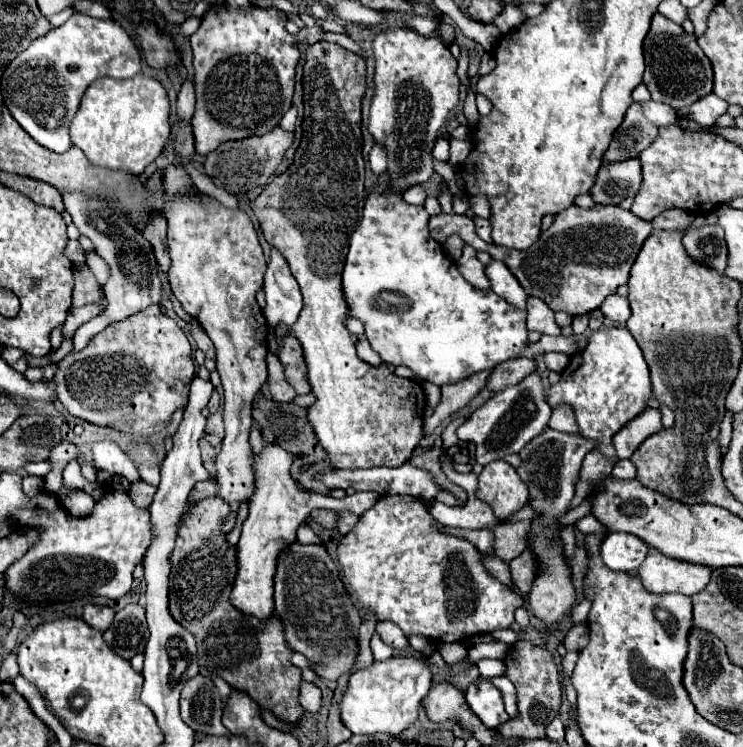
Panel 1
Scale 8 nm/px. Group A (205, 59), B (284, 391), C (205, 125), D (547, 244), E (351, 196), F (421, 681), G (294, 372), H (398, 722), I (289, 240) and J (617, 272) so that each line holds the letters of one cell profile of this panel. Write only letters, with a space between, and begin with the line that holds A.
A C
B
D J
E I
F H
G

